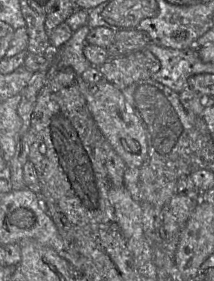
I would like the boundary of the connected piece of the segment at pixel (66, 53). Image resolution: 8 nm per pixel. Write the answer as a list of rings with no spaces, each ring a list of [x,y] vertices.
[[[87,24],[73,32],[71,39],[58,49],[58,70],[72,68],[76,75],[81,75],[91,63],[84,56],[87,35],[92,28]]]

